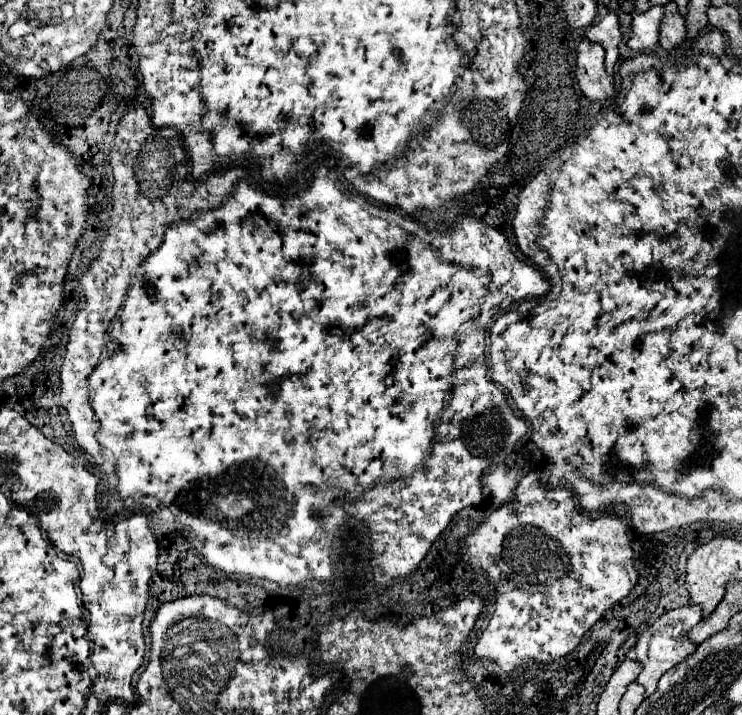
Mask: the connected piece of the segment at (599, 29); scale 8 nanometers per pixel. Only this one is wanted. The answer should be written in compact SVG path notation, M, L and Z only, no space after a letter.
M608 12L602 20L594 22L588 30L586 30L586 38L590 42L598 42L604 46L606 50L606 72L610 76L614 76L614 64L618 60L618 46L622 42L622 34L618 30L618 16Z

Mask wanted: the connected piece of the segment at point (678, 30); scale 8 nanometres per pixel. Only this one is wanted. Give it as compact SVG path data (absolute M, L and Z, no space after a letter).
M670 2L664 6L664 20L662 20L662 30L660 30L660 46L670 52L676 46L680 46L686 40L686 28L684 28L684 18L678 14L676 4Z

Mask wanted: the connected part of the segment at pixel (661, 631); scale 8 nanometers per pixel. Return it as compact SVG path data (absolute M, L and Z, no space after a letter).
M690 604L690 606L682 606L682 608L662 614L646 632L640 634L638 644L636 644L636 660L640 660L644 668L640 676L636 678L636 682L646 688L646 698L656 690L656 684L664 672L668 672L672 666L682 662L686 656L690 656L696 650L696 644L690 640L688 632L700 620L702 620L702 606Z

